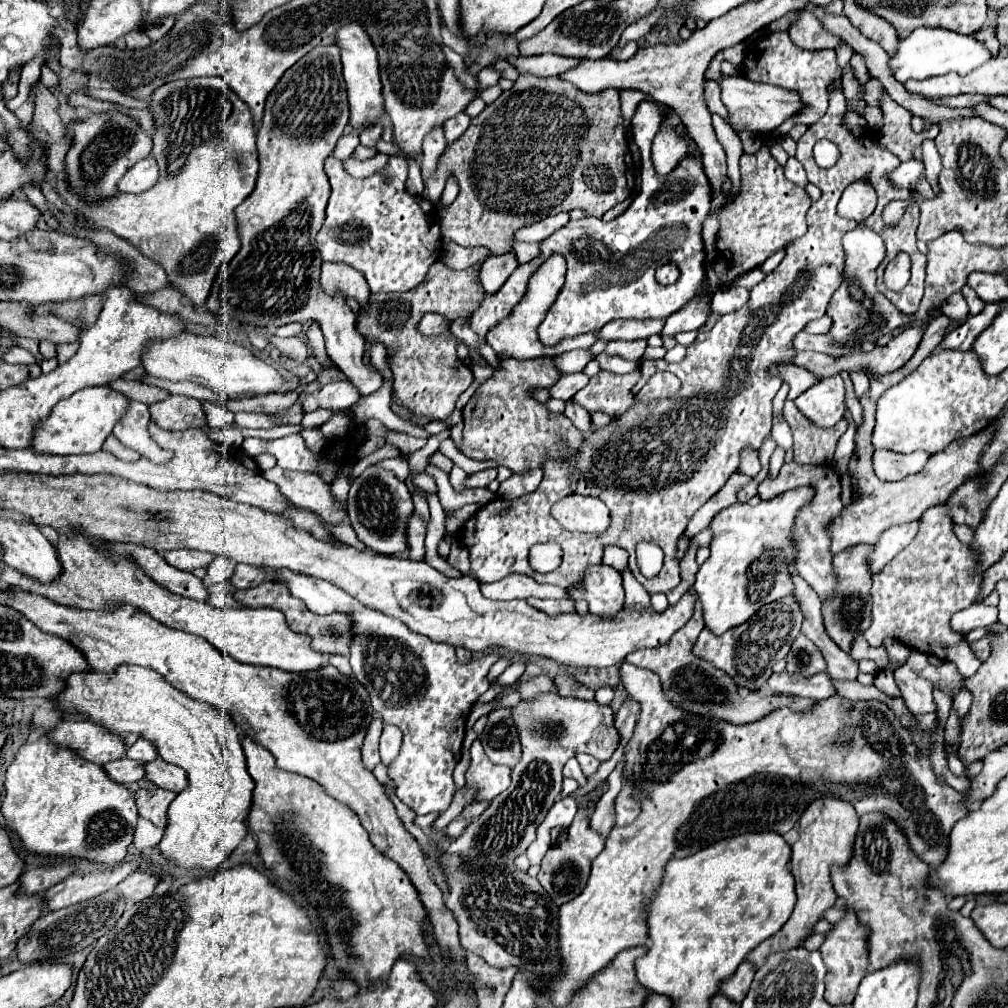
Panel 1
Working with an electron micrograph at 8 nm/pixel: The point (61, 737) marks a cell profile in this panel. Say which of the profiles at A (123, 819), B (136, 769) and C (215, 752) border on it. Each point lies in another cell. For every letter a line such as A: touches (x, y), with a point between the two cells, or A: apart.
A: touches (72, 749)
B: touches (114, 760)
C: touches (106, 728)

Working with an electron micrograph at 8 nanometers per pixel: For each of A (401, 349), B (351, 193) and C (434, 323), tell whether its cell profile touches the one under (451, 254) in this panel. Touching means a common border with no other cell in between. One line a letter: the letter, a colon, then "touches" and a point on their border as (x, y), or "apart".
A: touches (459, 269)
B: touches (441, 253)
C: apart

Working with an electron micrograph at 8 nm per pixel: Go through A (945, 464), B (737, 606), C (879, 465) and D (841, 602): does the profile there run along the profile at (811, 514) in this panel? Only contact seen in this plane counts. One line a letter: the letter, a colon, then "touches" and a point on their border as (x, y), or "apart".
A: touches (827, 533)
B: touches (795, 515)
C: apart
D: touches (834, 579)

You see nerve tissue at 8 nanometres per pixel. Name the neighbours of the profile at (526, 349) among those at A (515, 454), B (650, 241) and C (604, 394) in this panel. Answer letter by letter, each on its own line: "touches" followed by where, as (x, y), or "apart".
A: touches (529, 358)
B: touches (549, 307)
C: apart

